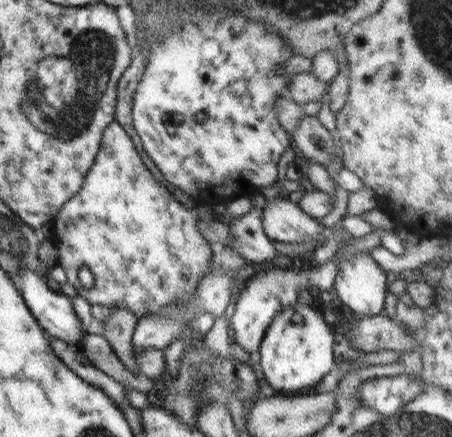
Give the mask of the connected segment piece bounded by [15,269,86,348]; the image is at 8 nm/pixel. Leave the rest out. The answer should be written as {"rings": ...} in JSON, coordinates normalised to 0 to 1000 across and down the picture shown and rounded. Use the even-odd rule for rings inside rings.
{"rings":[[[44,616],[44,625],[35,636],[35,652],[46,666],[46,675],[53,682],[53,691],[66,705],[66,714],[75,721],[75,728],[84,735],[84,741],[95,751],[102,764],[111,773],[128,773],[144,783],[146,792],[173,792],[181,796],[181,778],[190,760],[181,751],[179,735],[162,705],[159,675],[155,666],[146,661],[139,668],[117,666],[97,641],[88,634],[80,620],[71,616]]]}

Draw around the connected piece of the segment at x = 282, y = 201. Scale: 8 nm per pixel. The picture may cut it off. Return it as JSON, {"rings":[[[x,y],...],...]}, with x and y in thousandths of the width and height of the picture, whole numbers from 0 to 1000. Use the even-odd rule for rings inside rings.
{"rings":[[[637,451],[613,453],[584,478],[580,517],[597,551],[673,556],[686,570],[699,570],[699,551],[701,568],[715,558],[717,517]]]}

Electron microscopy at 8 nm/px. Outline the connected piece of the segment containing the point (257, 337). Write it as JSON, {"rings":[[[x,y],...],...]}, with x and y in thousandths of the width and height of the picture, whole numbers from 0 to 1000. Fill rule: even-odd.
{"rings":[[[611,613],[577,620],[553,634],[529,673],[513,732],[509,732],[513,771],[522,778],[522,787],[551,810],[562,805],[571,810],[575,785],[602,730],[615,721],[619,707],[657,691],[659,670],[673,654],[679,654],[673,627],[662,627],[655,618]]]}

